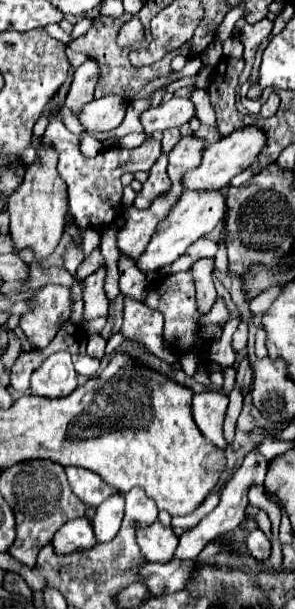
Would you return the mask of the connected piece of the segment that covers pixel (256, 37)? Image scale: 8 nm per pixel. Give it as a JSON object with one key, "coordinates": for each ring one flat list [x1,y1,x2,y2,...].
{"coordinates":[[266,17,258,23,248,23,246,19,240,19,236,23,234,37,244,43,243,60,245,63,244,70,239,78,238,92,240,87,250,79,256,49,270,35,270,31,272,31,272,21,266,19]]}

